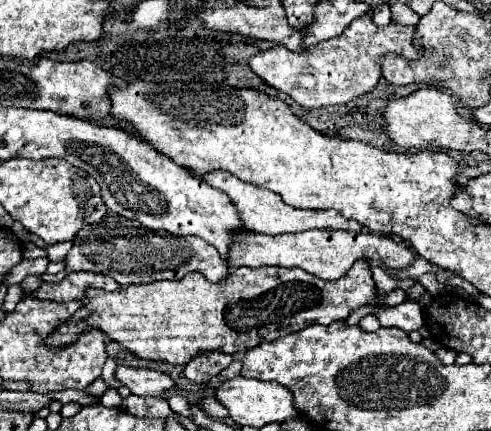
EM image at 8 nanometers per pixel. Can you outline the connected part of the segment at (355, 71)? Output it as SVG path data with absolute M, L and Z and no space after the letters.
M370 16L354 20L346 32L338 38L318 42L304 52L292 52L286 46L274 46L266 52L258 52L250 60L250 68L268 86L292 96L304 108L320 108L330 104L346 104L360 94L370 92L380 80L380 60L389 52L396 52L408 60L414 60L420 50L412 44L414 26L388 24L386 28L374 26Z

